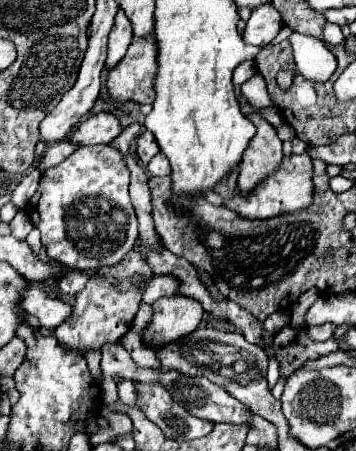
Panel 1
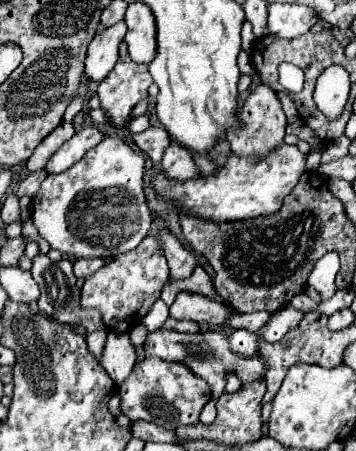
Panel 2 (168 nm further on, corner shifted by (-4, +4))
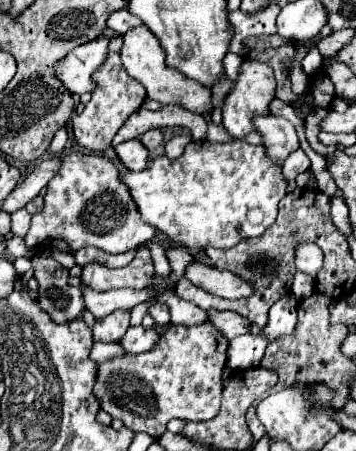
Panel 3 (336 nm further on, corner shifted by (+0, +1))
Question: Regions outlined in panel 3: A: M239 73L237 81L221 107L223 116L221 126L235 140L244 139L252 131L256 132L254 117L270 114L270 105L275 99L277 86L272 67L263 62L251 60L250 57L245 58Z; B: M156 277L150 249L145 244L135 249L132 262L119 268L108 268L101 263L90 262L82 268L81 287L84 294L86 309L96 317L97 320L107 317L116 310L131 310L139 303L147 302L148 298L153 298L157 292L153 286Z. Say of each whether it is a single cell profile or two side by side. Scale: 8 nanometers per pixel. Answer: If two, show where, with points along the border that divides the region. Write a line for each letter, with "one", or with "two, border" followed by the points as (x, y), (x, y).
A: one
B: two, border (82, 286), (98, 291), (125, 287), (142, 289), (152, 286)

